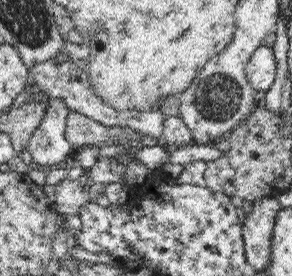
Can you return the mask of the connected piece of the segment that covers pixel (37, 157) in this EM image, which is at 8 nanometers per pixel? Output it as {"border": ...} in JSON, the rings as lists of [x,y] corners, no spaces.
{"border":[[[49,98],[47,114],[27,143],[26,158],[41,166],[53,166],[75,153],[65,138],[65,123],[71,109],[61,98]]]}

